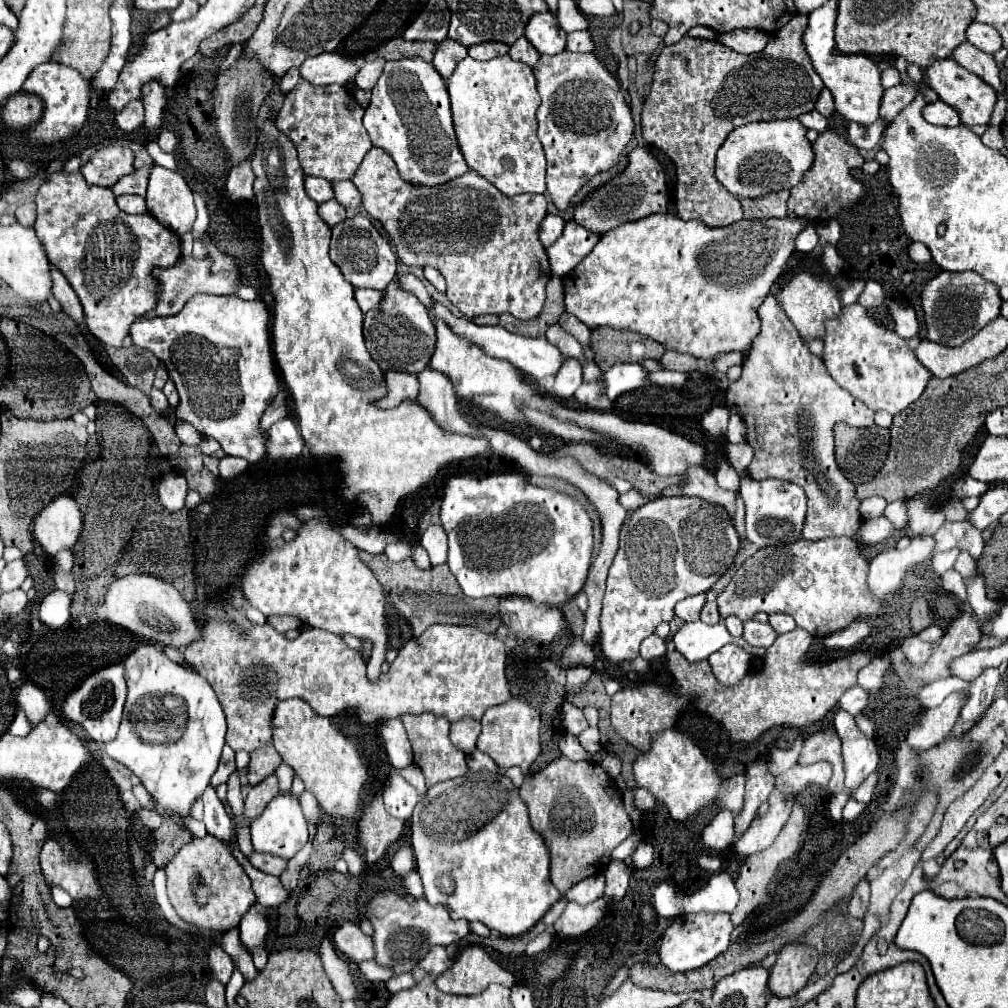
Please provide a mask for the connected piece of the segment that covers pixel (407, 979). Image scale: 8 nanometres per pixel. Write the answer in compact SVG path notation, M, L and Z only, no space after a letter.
M399 974L399 976L393 976L391 980L385 982L385 986L387 986L387 990L389 990L391 994L393 994L393 992L407 990L407 988L411 988L413 984L415 984L415 980L413 980L411 974Z

